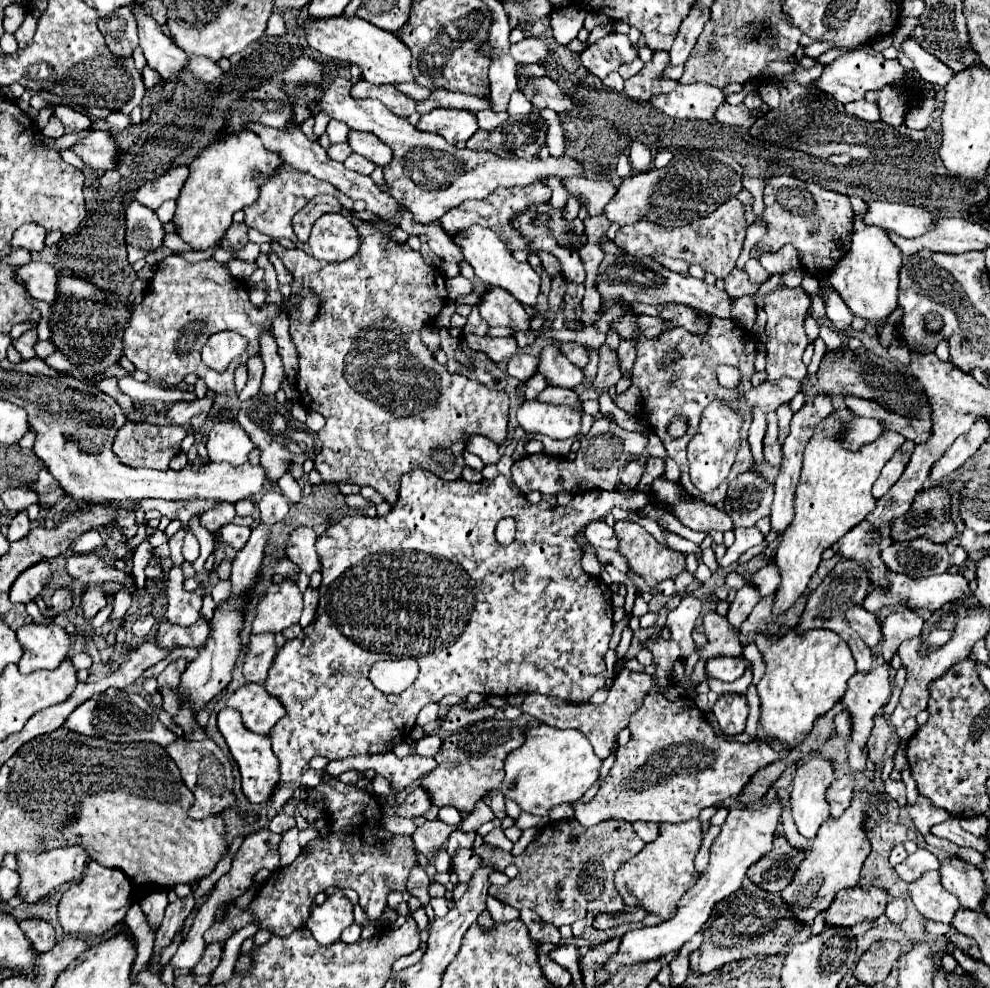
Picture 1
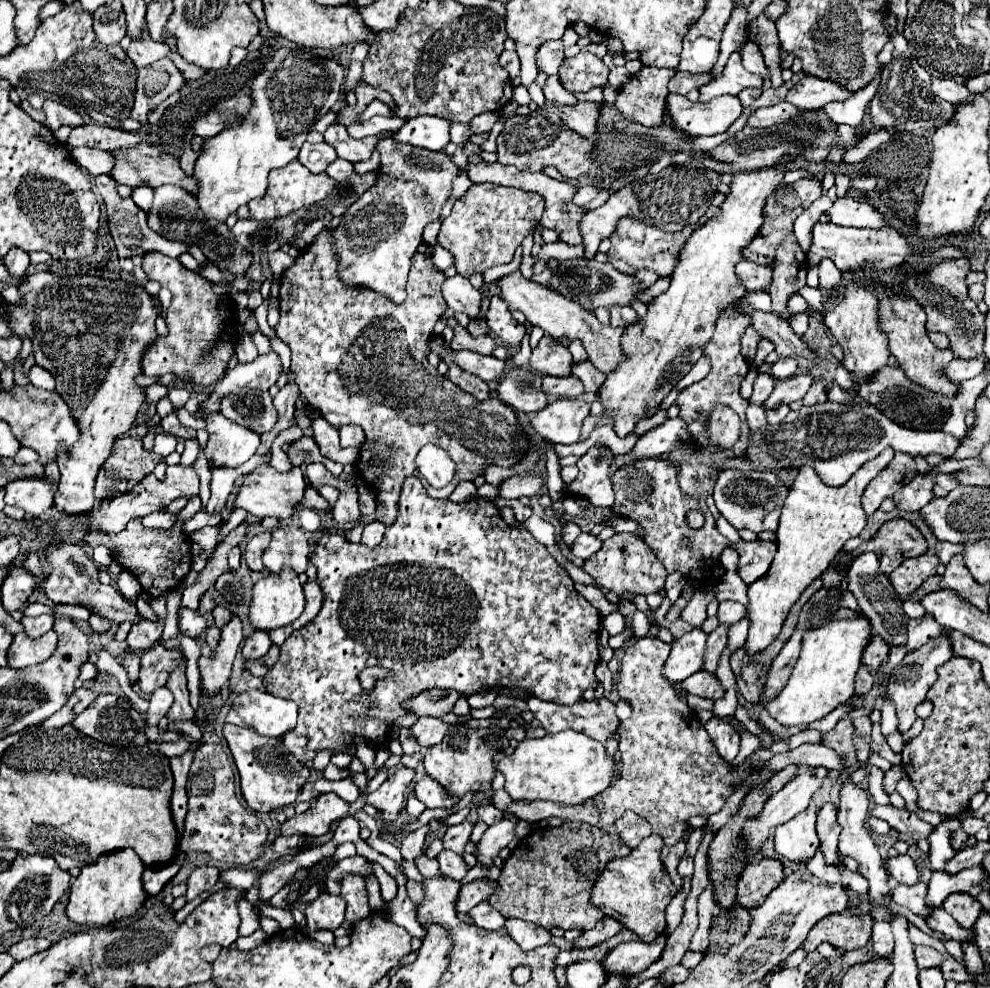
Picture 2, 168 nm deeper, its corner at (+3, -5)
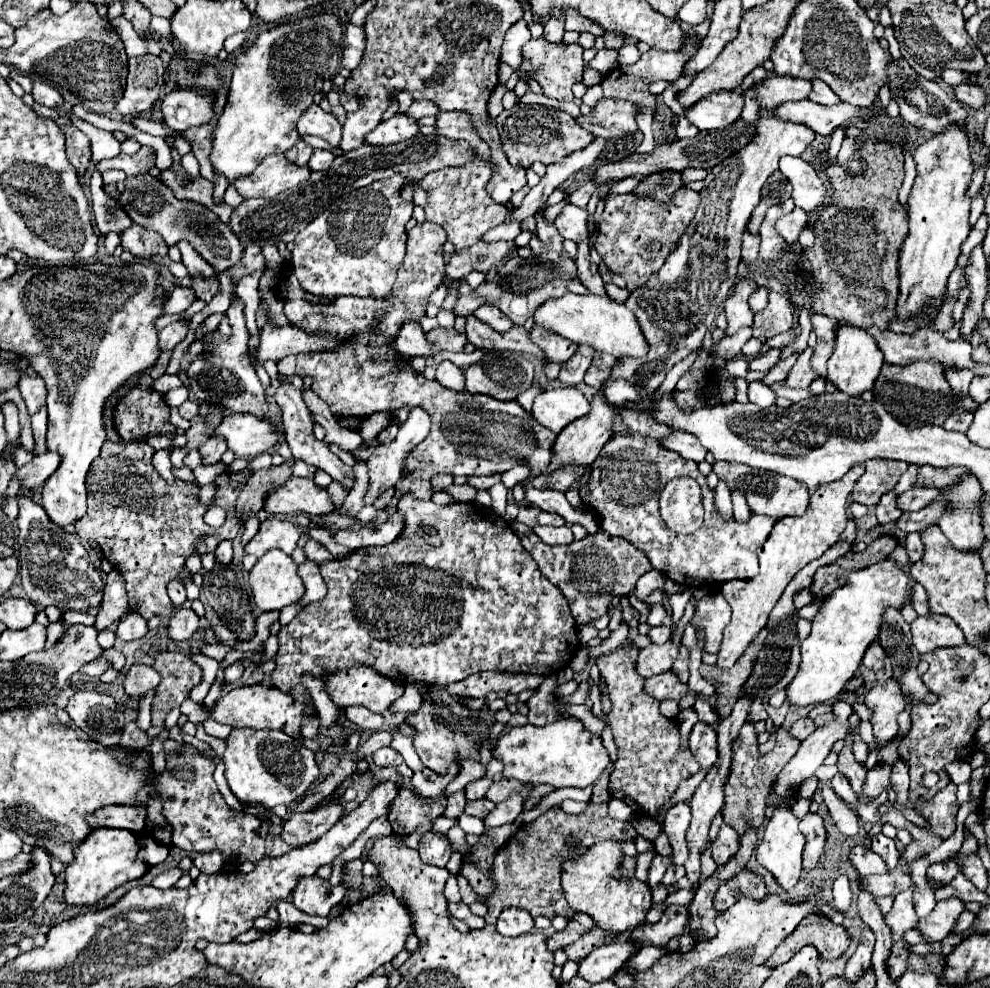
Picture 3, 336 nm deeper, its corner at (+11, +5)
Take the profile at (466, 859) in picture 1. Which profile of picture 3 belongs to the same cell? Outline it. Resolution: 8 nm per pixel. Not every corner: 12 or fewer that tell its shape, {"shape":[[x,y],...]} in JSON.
{"shape":[[428,831],[418,851],[424,863],[446,867],[452,855],[448,837]]}

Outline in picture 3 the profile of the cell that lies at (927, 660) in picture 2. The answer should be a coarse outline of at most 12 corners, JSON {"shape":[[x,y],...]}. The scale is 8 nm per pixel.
{"shape":[[898,681],[870,689],[874,743],[868,753],[898,733],[896,717],[906,707]]}

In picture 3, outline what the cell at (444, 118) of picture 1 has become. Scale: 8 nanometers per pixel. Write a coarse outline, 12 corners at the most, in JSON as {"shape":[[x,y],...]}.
{"shape":[[404,113],[382,121],[364,137],[382,147],[418,135],[418,123]]}

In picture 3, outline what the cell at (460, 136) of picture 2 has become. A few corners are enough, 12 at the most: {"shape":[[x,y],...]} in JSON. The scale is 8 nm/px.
{"shape":[[414,101],[406,115],[420,119],[436,115],[436,105],[430,101]]}

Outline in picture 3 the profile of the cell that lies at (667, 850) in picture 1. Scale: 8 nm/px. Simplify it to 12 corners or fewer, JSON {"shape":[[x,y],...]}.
{"shape":[[622,841],[562,863],[568,905],[608,933],[634,931],[648,883],[620,877]]}

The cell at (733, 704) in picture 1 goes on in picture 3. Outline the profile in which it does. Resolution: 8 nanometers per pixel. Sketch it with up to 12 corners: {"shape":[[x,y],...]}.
{"shape":[[696,723],[688,749],[702,769],[716,763],[716,731]]}

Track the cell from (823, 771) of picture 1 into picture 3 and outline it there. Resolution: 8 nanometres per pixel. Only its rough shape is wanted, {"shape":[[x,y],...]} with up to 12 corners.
{"shape":[[788,807],[774,809],[758,863],[790,891],[802,873],[804,835]]}

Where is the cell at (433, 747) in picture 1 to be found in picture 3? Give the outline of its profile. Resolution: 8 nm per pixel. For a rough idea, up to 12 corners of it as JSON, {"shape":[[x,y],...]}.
{"shape":[[390,747],[378,749],[370,763],[388,767],[396,759],[396,751]]}

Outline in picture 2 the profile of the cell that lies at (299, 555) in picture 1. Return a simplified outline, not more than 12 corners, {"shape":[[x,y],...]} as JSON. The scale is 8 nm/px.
{"shape":[[296,525],[272,533],[264,565],[272,573],[308,567],[306,533]]}

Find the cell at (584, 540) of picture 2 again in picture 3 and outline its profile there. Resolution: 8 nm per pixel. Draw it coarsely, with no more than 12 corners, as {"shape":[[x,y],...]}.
{"shape":[[534,525],[532,531],[546,545],[574,541],[570,527]]}

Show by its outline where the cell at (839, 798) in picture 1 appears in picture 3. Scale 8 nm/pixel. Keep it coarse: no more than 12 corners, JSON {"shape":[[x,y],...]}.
{"shape":[[818,813],[800,821],[806,837],[802,873],[818,865],[824,853],[826,829]]}

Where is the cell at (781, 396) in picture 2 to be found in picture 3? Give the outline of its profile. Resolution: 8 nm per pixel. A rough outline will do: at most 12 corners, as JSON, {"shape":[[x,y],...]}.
{"shape":[[812,347],[794,363],[786,385],[806,389],[820,375],[810,367]]}

